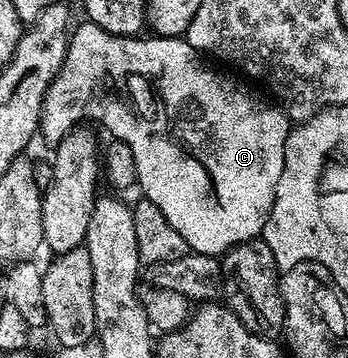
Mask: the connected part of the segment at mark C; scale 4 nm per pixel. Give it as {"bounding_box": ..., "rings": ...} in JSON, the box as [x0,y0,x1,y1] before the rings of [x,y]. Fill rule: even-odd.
{"bounding_box":[40,22,292,258],"rings":[[[82,22],[79,28],[77,25],[70,37],[70,45],[66,51],[62,68],[53,83],[50,84],[50,89],[46,91],[46,98],[42,103],[40,136],[43,136],[50,143],[50,146],[57,146],[65,136],[71,135],[77,129],[74,127],[82,119],[99,120],[111,132],[109,135],[113,139],[122,140],[130,147],[132,158],[136,158],[138,184],[143,190],[145,199],[160,206],[160,210],[164,210],[164,218],[168,218],[168,222],[172,222],[172,226],[181,234],[184,242],[188,242],[191,253],[218,258],[225,254],[229,248],[235,248],[237,244],[243,244],[245,240],[261,237],[276,198],[276,182],[280,182],[280,174],[284,170],[284,142],[288,142],[292,121],[281,107],[257,100],[248,89],[241,88],[236,81],[229,80],[228,77],[221,76],[218,72],[213,72],[205,64],[207,61],[185,38],[153,34],[147,36],[147,40],[131,36],[114,36],[112,33],[104,31],[100,26],[89,22]]]}

